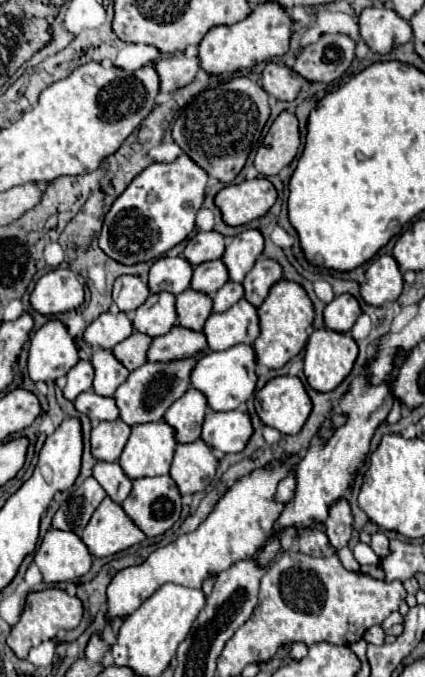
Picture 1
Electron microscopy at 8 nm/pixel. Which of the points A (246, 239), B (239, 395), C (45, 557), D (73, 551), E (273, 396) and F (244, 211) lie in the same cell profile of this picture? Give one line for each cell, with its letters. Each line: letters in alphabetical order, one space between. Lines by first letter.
A
B
C D
E
F

